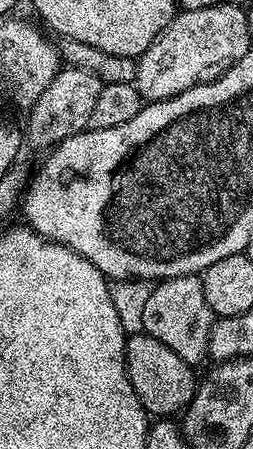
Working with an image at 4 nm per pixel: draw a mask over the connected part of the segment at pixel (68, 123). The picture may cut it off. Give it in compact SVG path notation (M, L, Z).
M70 66L61 69L54 81L42 89L38 101L27 108L29 141L36 147L51 149L63 139L69 139L79 131L89 130L90 113L98 102L98 93L102 93L104 84L94 73L86 73L86 69Z

